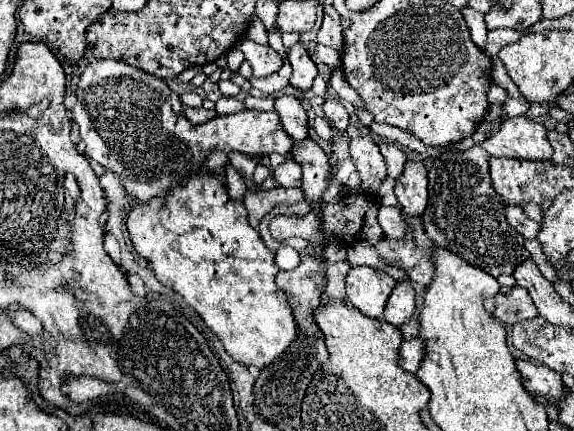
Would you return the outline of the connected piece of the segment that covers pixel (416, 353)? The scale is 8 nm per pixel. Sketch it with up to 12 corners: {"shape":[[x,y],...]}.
{"shape":[[424,339],[404,341],[400,367],[416,373],[424,359]]}

